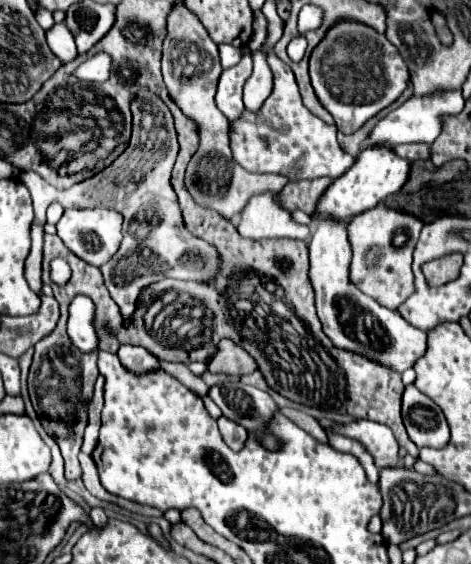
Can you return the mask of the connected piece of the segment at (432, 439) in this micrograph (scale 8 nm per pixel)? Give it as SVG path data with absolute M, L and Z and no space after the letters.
M406 386L402 394L402 418L410 440L422 448L444 448L450 440L450 428L434 400L426 398L416 386Z

